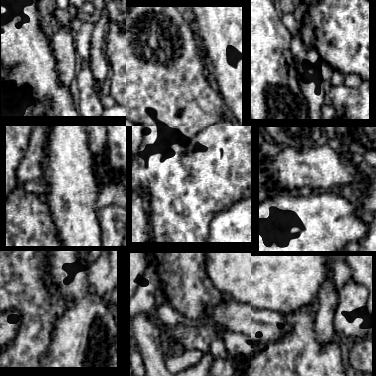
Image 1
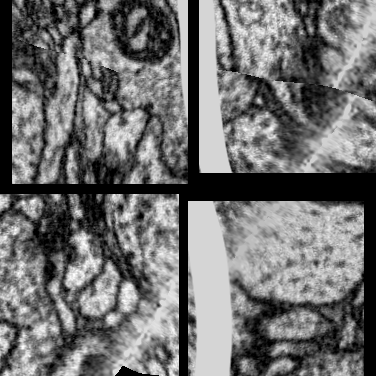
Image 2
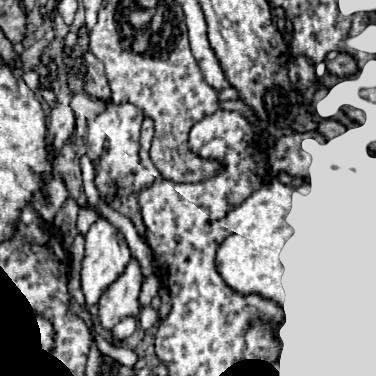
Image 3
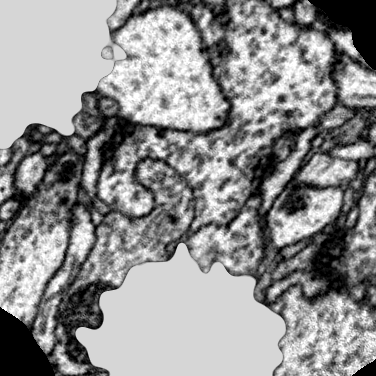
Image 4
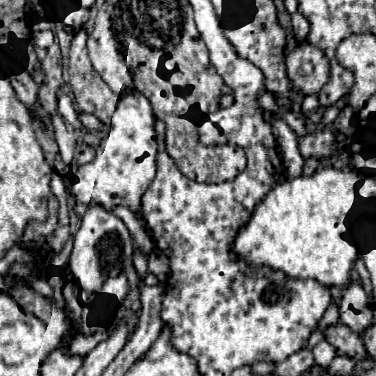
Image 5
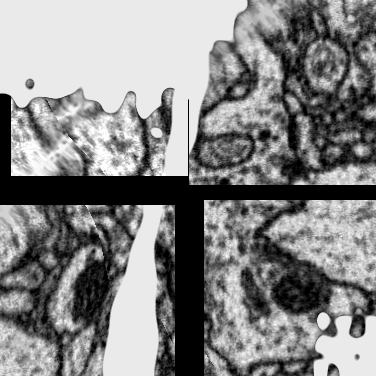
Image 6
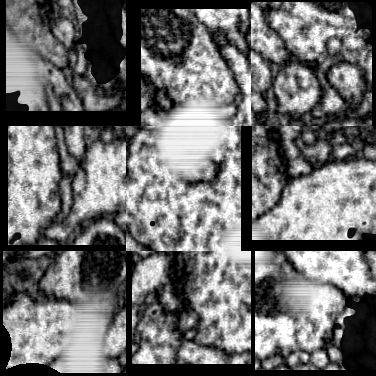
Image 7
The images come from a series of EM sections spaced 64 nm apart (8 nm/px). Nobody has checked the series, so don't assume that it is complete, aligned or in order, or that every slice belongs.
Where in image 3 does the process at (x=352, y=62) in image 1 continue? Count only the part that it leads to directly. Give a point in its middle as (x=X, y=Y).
(x=320, y=28)

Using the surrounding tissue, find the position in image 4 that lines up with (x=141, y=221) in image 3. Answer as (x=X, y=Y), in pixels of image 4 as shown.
(x=246, y=212)

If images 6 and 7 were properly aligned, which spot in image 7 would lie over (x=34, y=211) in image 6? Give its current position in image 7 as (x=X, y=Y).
(x=45, y=189)

